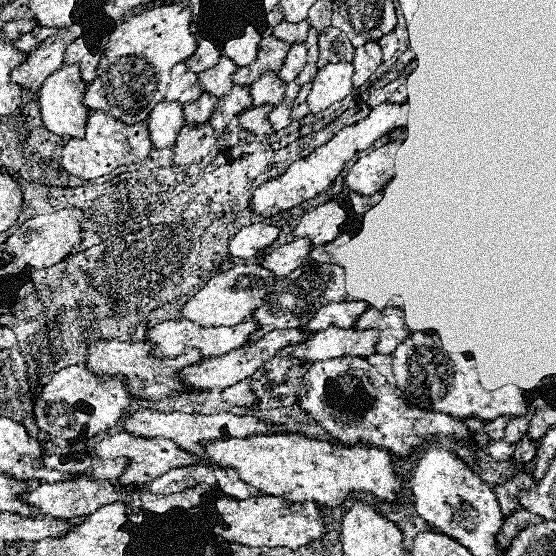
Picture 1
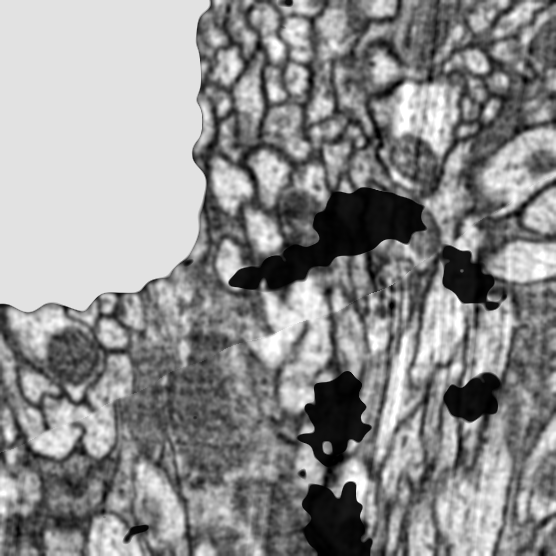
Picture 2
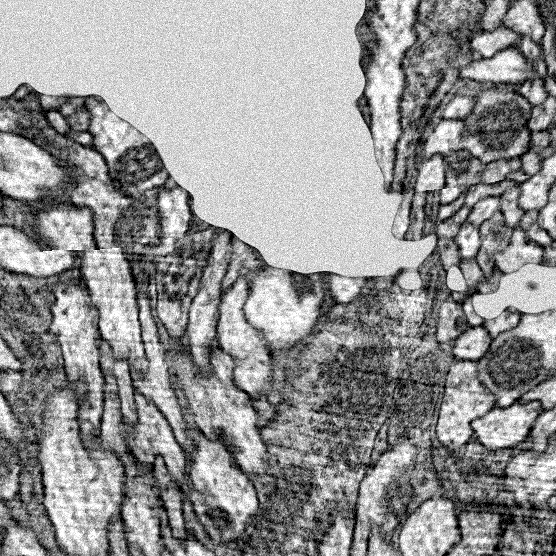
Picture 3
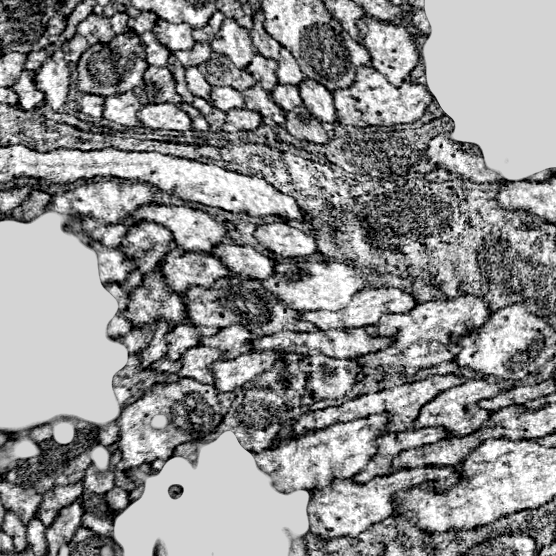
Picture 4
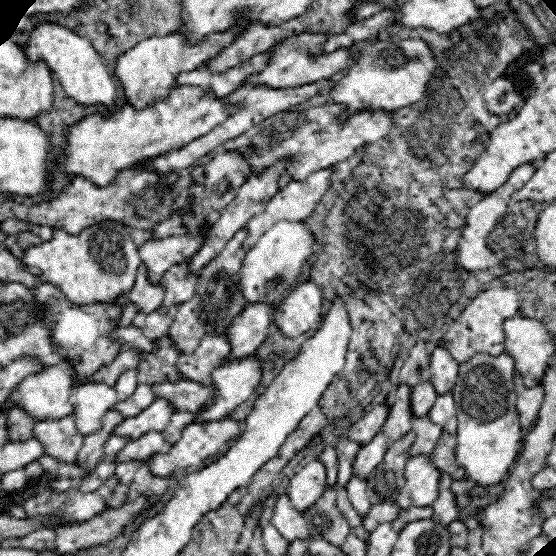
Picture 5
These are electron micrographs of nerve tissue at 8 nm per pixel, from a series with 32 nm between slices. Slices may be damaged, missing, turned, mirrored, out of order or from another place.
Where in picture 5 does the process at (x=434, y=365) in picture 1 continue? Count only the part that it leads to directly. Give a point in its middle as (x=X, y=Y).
(x=95, y=267)

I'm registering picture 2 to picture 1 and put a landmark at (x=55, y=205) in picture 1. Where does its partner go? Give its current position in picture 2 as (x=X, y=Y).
(x=128, y=486)

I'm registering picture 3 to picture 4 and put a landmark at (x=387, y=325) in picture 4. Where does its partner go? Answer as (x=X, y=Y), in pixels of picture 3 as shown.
(x=219, y=361)

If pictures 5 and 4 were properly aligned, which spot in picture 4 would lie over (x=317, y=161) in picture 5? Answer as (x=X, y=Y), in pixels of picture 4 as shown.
(x=407, y=319)

